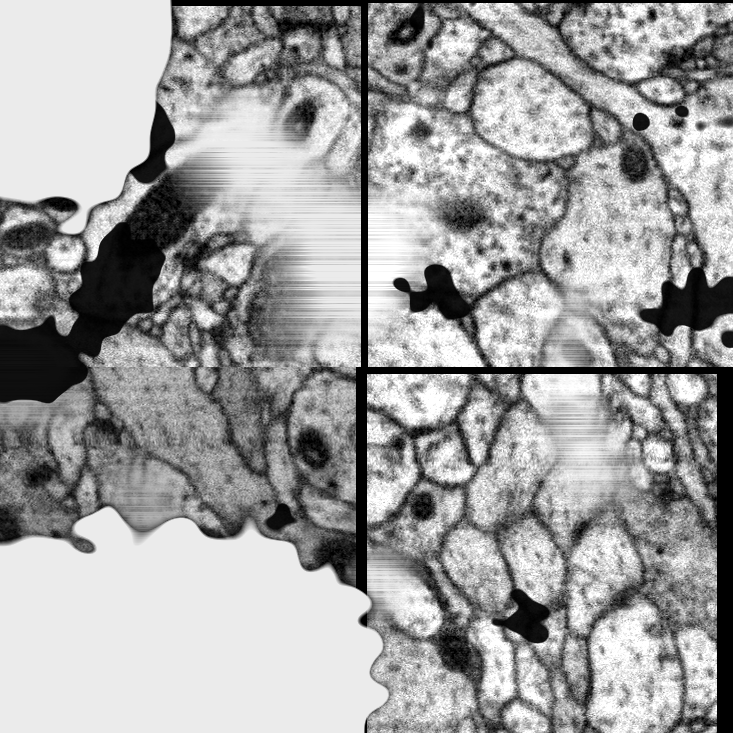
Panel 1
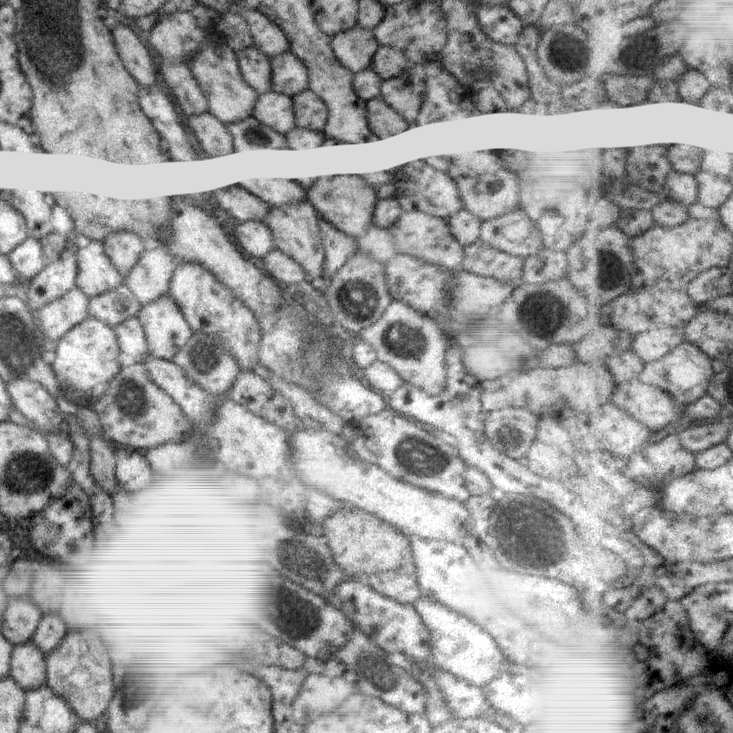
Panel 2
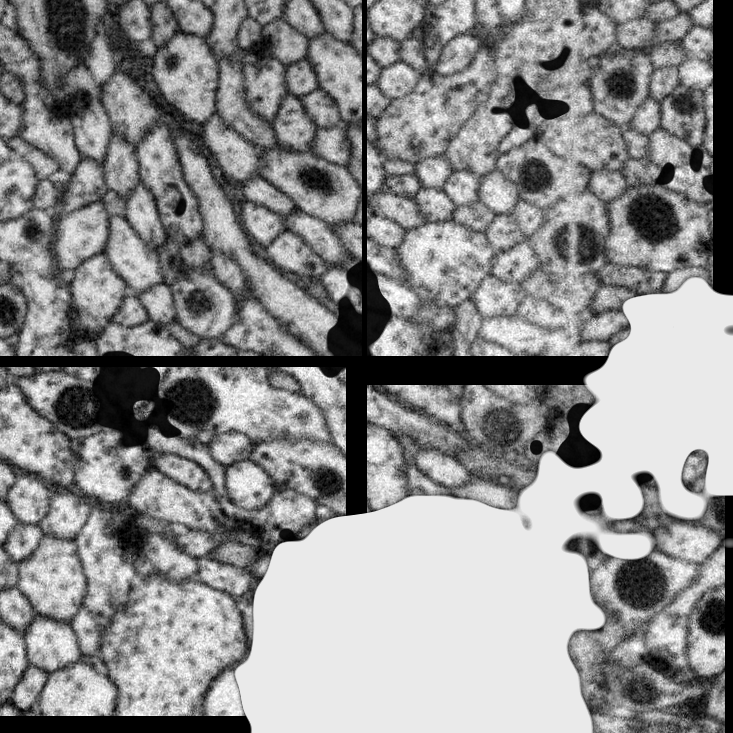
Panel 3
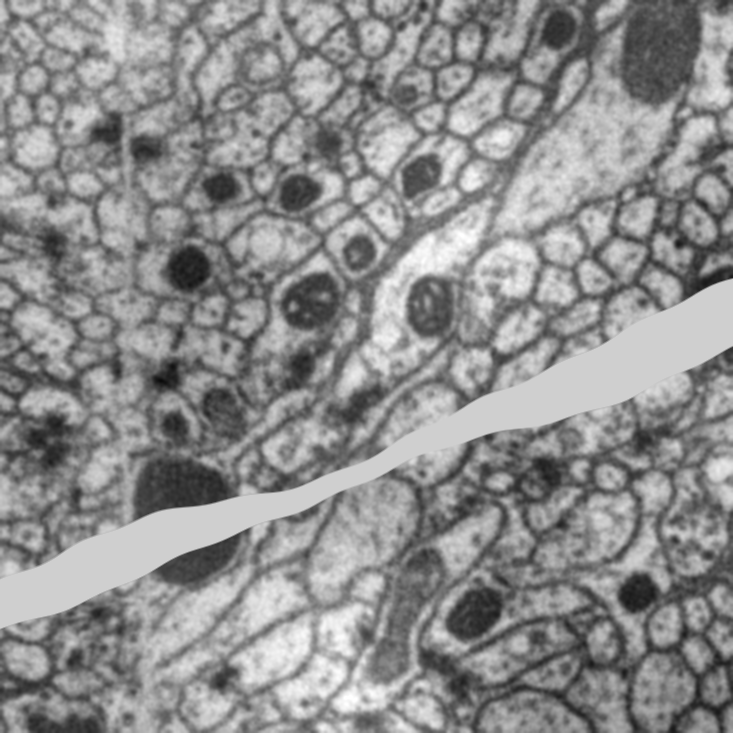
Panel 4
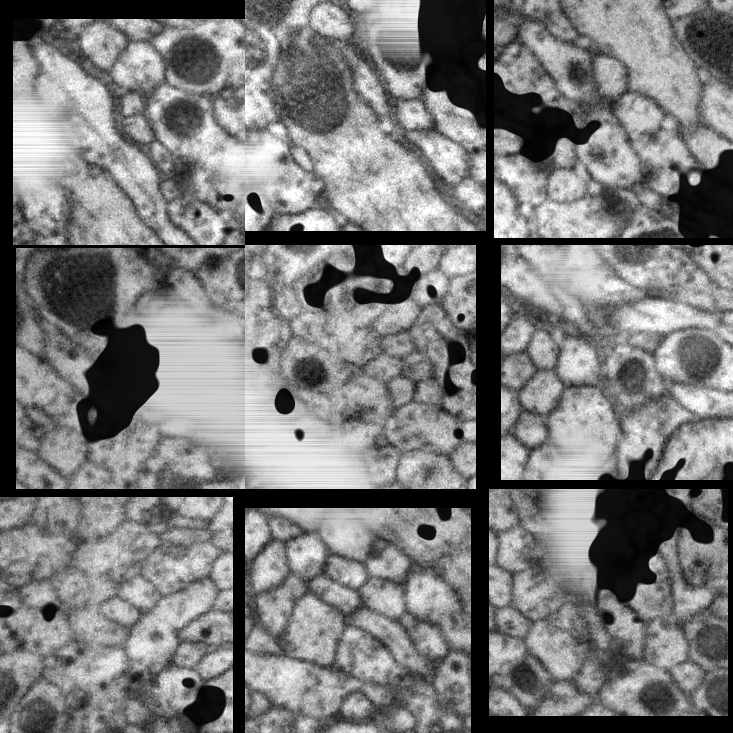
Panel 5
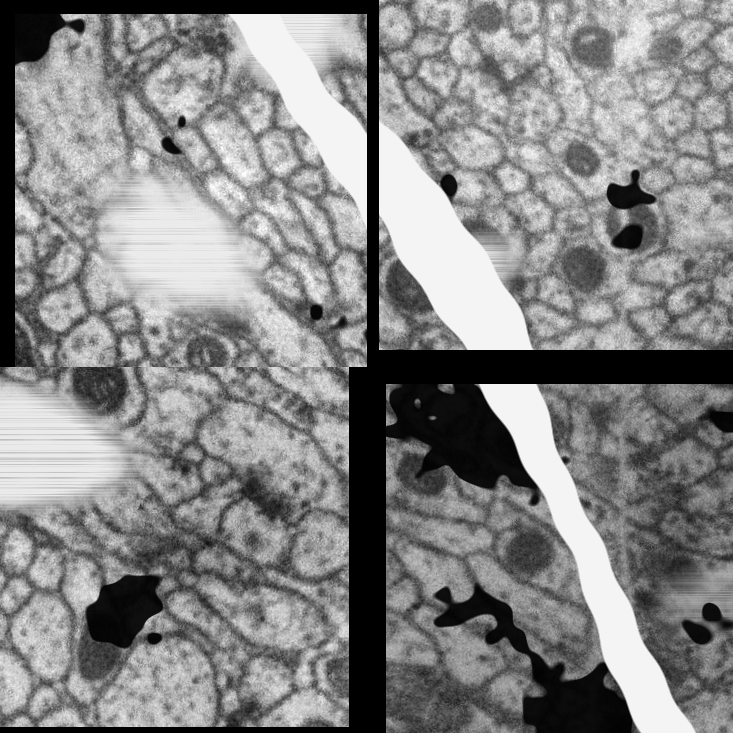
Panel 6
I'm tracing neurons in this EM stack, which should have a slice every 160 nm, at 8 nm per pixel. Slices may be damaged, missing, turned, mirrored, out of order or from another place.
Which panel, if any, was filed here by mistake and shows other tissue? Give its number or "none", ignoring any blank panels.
1

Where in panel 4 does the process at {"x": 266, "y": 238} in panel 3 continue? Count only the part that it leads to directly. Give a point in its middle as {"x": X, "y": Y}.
{"x": 479, "y": 172}

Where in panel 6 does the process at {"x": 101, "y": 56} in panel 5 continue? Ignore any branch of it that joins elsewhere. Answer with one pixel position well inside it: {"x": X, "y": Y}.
{"x": 318, "y": 225}

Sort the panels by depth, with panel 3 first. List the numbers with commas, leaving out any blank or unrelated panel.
3, 6, 2, 4, 5

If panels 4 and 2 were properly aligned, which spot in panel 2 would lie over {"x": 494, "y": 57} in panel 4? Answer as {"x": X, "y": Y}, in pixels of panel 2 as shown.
{"x": 224, "y": 82}

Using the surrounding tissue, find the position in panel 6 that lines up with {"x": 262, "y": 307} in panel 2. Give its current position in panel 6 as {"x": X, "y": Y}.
{"x": 258, "y": 314}

